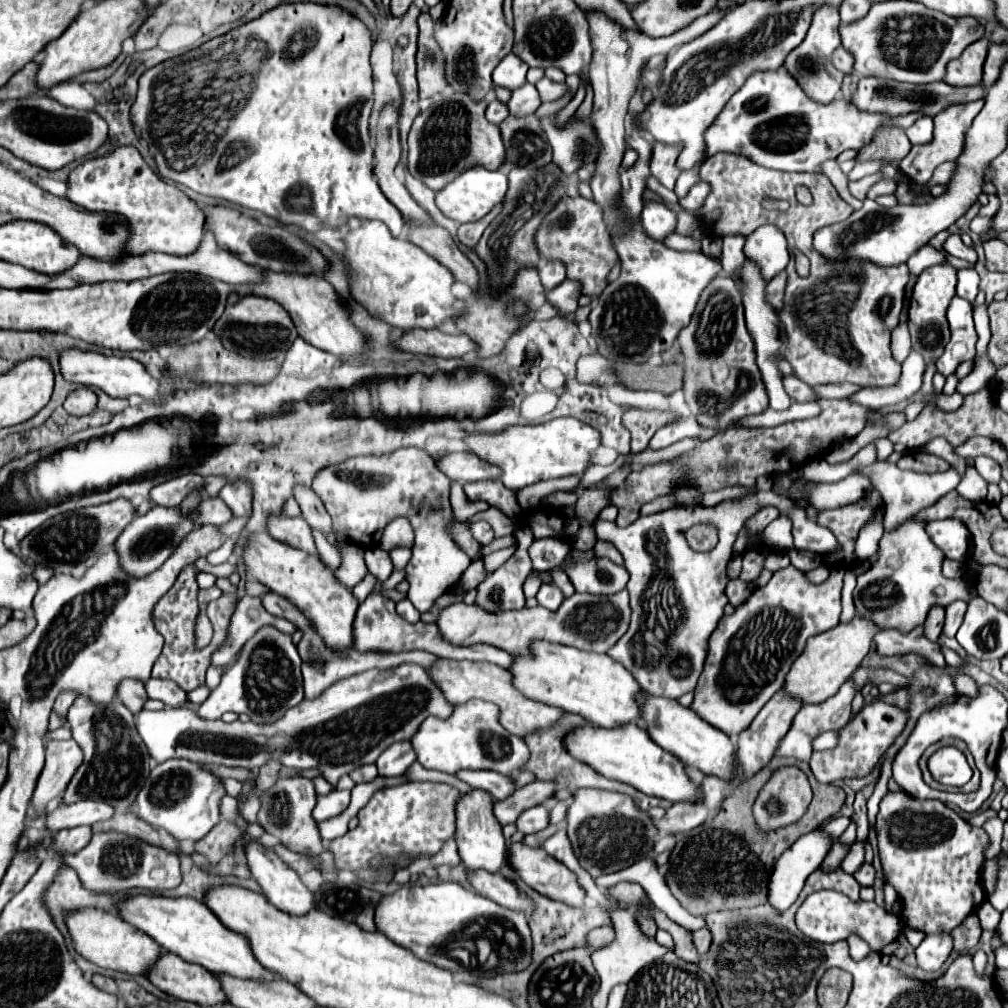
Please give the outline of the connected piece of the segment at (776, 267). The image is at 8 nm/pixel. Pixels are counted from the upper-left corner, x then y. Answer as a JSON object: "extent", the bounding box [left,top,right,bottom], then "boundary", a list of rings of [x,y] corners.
{"extent":[744,225,788,281],"boundary":[[[762,225],[746,237],[744,253],[762,269],[762,277],[770,281],[788,265],[788,241],[776,225]]]}

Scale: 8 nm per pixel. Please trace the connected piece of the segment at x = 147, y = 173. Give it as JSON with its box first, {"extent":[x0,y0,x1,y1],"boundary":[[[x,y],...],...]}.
{"extent":[66,147,204,255],"boundary":[[[118,147],[114,153],[98,157],[98,159],[90,159],[84,165],[80,165],[78,169],[74,169],[68,177],[70,189],[66,199],[74,201],[76,205],[88,209],[88,211],[110,211],[110,213],[118,213],[124,215],[130,223],[130,239],[126,249],[132,255],[144,255],[150,251],[162,251],[162,253],[170,253],[170,255],[190,255],[198,249],[202,235],[204,235],[204,213],[198,207],[196,201],[192,201],[184,191],[180,191],[178,187],[162,181],[142,159],[142,155],[138,153],[138,149],[134,147]]]}

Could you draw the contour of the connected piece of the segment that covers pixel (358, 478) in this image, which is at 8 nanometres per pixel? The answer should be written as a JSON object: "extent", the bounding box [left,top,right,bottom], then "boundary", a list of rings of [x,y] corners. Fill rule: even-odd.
{"extent":[312,447,470,613],"boundary":[[[408,447],[380,457],[352,457],[342,465],[318,473],[312,487],[322,497],[326,511],[334,521],[334,529],[346,529],[348,537],[364,549],[368,549],[368,545],[378,545],[376,541],[390,519],[398,515],[412,519],[416,537],[412,557],[405,570],[410,583],[408,599],[420,613],[428,611],[442,593],[454,587],[470,565],[470,557],[454,545],[446,527],[442,527],[442,511],[448,511],[450,507],[450,479],[422,449]]]}

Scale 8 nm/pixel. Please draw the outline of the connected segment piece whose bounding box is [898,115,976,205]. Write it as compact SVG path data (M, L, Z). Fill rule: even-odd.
M936 115L934 117L934 139L930 143L924 143L924 145L914 145L910 149L910 153L898 163L900 171L904 175L908 175L908 179L914 183L916 187L916 199L914 199L914 205L922 205L922 203L928 203L932 201L932 195L926 193L926 187L930 183L930 177L934 173L934 169L946 161L956 161L958 155L962 155L962 149L964 149L964 141L966 141L966 133L972 125L976 115Z

